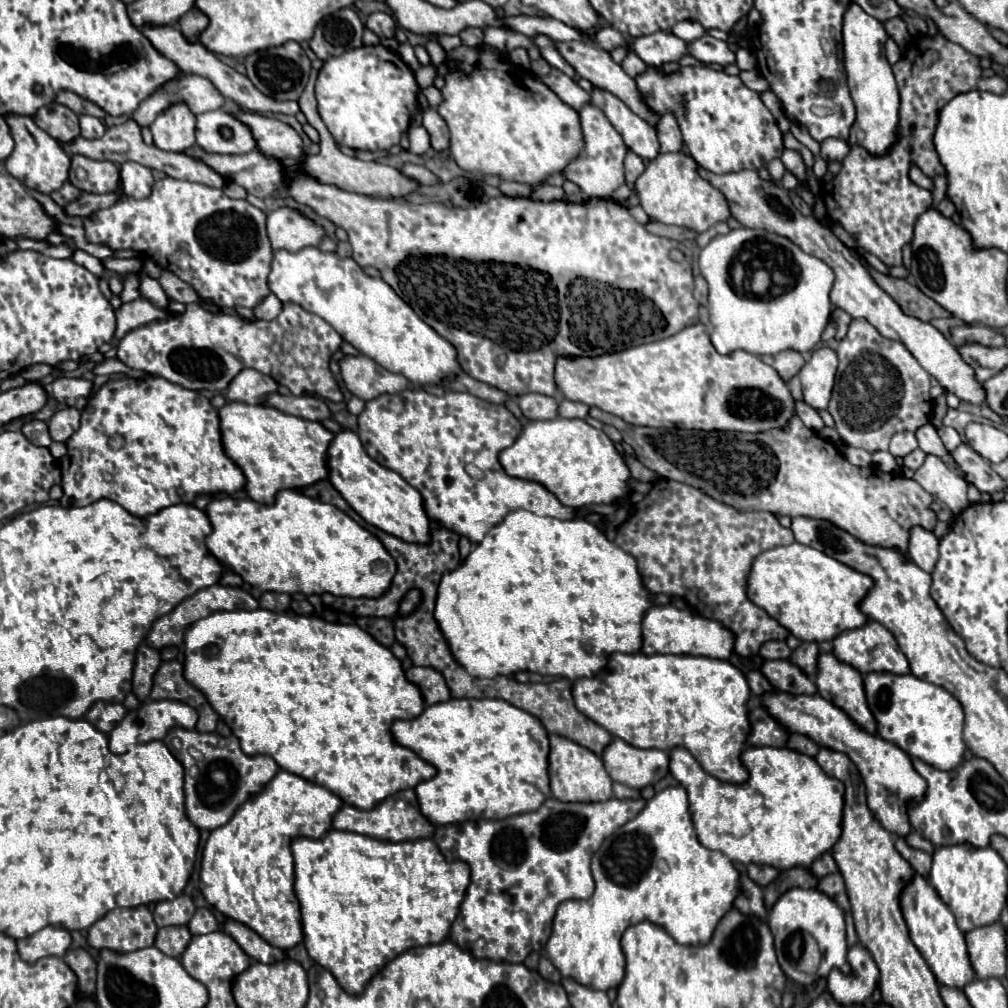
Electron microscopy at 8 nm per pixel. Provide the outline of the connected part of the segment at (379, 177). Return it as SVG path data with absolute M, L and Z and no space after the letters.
M319 118L319 148L321 148L319 154L305 156L305 160L301 164L301 172L305 172L307 176L315 178L321 184L333 184L347 192L357 192L357 194L367 194L367 196L385 196L385 198L389 198L389 196L401 198L419 188L419 184L415 180L405 178L397 168L391 168L391 166L385 166L379 162L363 162L355 156L345 156L331 140L331 134L321 118Z

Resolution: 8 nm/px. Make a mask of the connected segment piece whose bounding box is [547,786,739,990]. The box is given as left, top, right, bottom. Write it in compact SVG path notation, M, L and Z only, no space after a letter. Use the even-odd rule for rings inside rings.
M669 786L655 794L631 822L609 836L595 852L591 872L595 880L593 896L585 902L567 900L559 904L553 920L553 934L547 942L547 958L563 978L573 978L595 990L617 988L619 980L623 980L623 950L619 948L619 936L623 936L625 928L649 920L667 930L679 944L705 944L711 940L719 916L733 906L735 892L739 892L739 872L733 862L721 852L711 852L699 844L683 786Z

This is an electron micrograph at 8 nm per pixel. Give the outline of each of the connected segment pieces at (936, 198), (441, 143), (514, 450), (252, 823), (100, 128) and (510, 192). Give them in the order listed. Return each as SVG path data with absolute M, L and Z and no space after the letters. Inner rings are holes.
M935 176L933 178L934 188L932 191L933 202L930 208L937 208L939 202L946 196L947 179L945 176Z
M433 108L423 110L423 126L431 134L431 146L435 152L441 152L449 146L449 128L445 120L437 114L437 110Z
M579 418L531 420L523 426L513 446L501 450L499 464L513 478L543 484L563 506L581 508L587 504L609 504L627 492L629 468L603 430Z
M279 770L257 796L249 798L245 804L237 808L235 816L225 826L211 830L207 844L203 848L201 880L199 880L199 888L205 900L227 918L233 918L255 930L263 940L267 940L275 948L289 950L295 944L299 944L303 940L303 930L301 930L299 900L293 894L295 872L289 844L297 836L321 838L327 830L331 830L331 820L341 806L343 806L341 798L329 792L327 788L303 780L301 776L295 776L291 772Z
M79 116L79 126L83 138L99 138L105 132L105 124L93 116Z
M502 181L499 186L504 195L511 197L529 197L529 192L532 192L533 188L531 185L507 181Z

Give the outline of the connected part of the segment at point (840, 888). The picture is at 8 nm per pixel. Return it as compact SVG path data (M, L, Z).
M831 872L825 878L821 878L819 884L817 884L817 890L827 894L839 908L849 912L849 898L847 898L847 892L845 892L845 882L843 882L839 872Z

